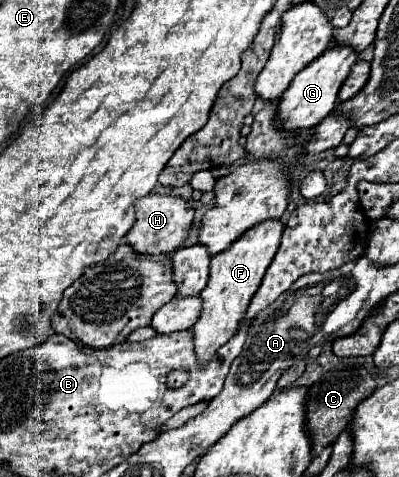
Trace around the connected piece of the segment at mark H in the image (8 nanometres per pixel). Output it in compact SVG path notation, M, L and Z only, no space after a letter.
M147 195L145 199L137 201L137 221L127 233L129 245L137 253L149 253L149 255L171 255L177 251L177 247L189 237L191 225L193 225L195 209L189 201L183 197L173 195Z

